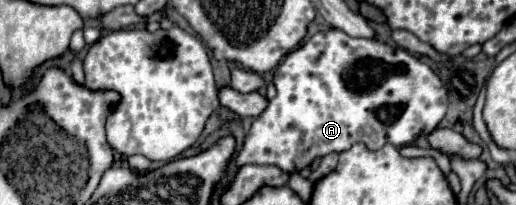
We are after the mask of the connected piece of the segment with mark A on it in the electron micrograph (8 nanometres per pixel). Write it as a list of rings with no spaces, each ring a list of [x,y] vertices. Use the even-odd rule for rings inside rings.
[[[332,28],[332,30],[326,30],[326,32],[314,34],[314,36],[308,38],[298,50],[290,52],[290,54],[278,64],[278,68],[276,68],[274,86],[276,86],[278,94],[276,94],[274,100],[268,102],[268,108],[252,122],[252,128],[250,128],[246,140],[244,140],[244,146],[240,148],[240,152],[238,152],[236,158],[234,158],[236,166],[244,166],[244,164],[260,164],[260,166],[262,166],[262,164],[274,164],[274,166],[278,166],[280,170],[292,174],[292,172],[300,172],[302,168],[310,166],[310,164],[314,162],[314,158],[326,156],[326,154],[330,154],[330,152],[348,150],[348,148],[350,148],[354,142],[358,142],[358,140],[362,140],[362,142],[364,142],[368,148],[372,148],[372,150],[376,150],[376,148],[380,148],[380,146],[384,146],[384,144],[394,144],[396,148],[402,148],[404,144],[412,144],[420,134],[428,134],[430,130],[434,130],[434,128],[440,124],[440,120],[444,118],[444,114],[446,114],[446,102],[448,102],[448,100],[446,100],[446,88],[444,88],[444,84],[440,82],[440,78],[432,72],[432,68],[430,68],[428,64],[420,62],[416,56],[412,56],[410,52],[406,52],[406,50],[402,50],[402,48],[392,48],[392,46],[388,46],[388,44],[384,44],[384,42],[374,40],[374,38],[352,38],[352,36],[348,36],[346,32],[342,32],[342,30],[338,30],[338,28]],[[380,108],[386,108],[386,112],[388,112],[388,120],[386,120],[386,122],[382,122],[382,120],[378,118],[378,110],[380,110]]]

